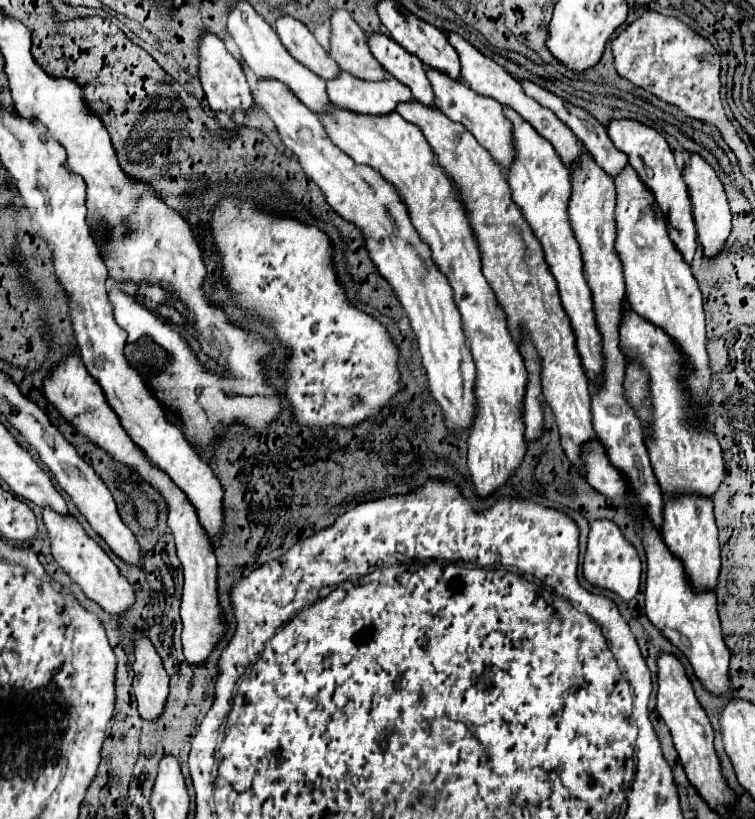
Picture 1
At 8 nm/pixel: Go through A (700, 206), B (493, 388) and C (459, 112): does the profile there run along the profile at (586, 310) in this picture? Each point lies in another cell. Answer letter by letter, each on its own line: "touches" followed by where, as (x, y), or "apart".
A: apart
B: apart
C: touches (511, 134)

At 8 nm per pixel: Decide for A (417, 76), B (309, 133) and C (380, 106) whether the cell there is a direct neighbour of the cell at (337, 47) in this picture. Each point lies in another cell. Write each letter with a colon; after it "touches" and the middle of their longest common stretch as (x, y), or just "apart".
A: touches (375, 57)
B: apart
C: touches (362, 77)

